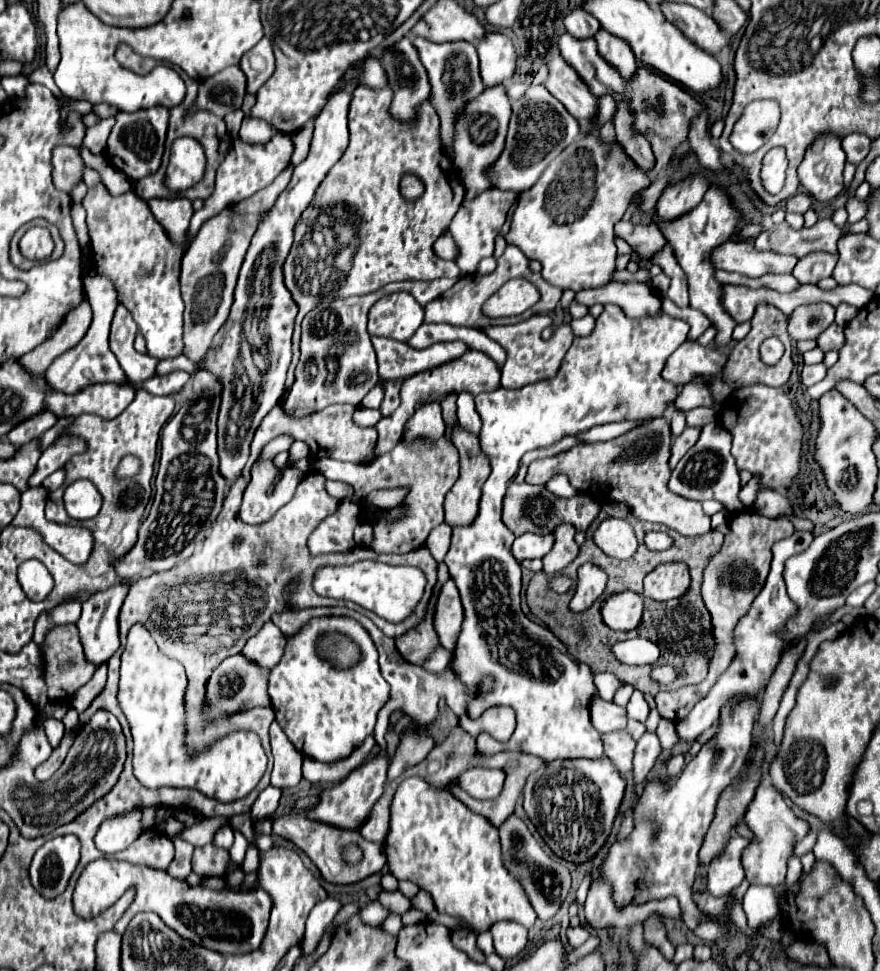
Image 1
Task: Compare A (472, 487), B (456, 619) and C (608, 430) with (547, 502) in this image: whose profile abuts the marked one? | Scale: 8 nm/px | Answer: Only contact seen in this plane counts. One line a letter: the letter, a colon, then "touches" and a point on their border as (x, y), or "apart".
A: apart
B: apart
C: apart

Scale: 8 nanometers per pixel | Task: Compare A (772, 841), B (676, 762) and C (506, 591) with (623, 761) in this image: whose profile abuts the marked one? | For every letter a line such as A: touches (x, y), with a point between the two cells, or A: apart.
A: apart
B: apart
C: touches (602, 744)

